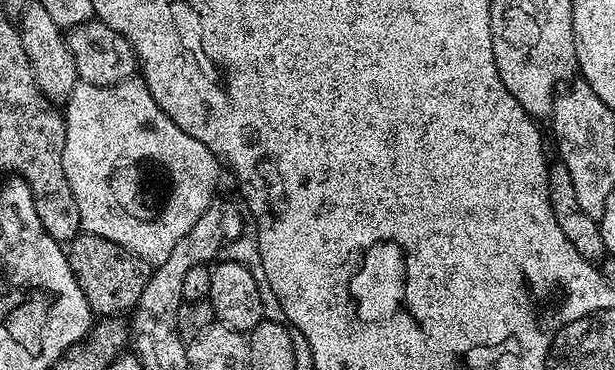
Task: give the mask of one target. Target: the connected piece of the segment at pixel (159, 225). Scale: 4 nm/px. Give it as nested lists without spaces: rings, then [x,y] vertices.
[[[134,77],[125,79],[122,83],[116,83],[110,87],[103,85],[91,85],[78,81],[69,100],[64,104],[63,114],[65,117],[65,144],[63,145],[63,173],[67,173],[67,185],[71,185],[71,193],[75,197],[75,205],[79,205],[79,217],[81,218],[81,230],[87,235],[98,235],[107,241],[115,241],[115,245],[123,245],[131,253],[143,257],[143,261],[150,265],[156,265],[167,261],[167,256],[171,254],[171,249],[191,233],[195,221],[203,217],[203,213],[213,203],[215,196],[218,194],[217,182],[221,179],[223,164],[220,159],[203,145],[203,141],[195,141],[191,133],[183,133],[163,109],[151,97],[147,85],[140,78]]]

